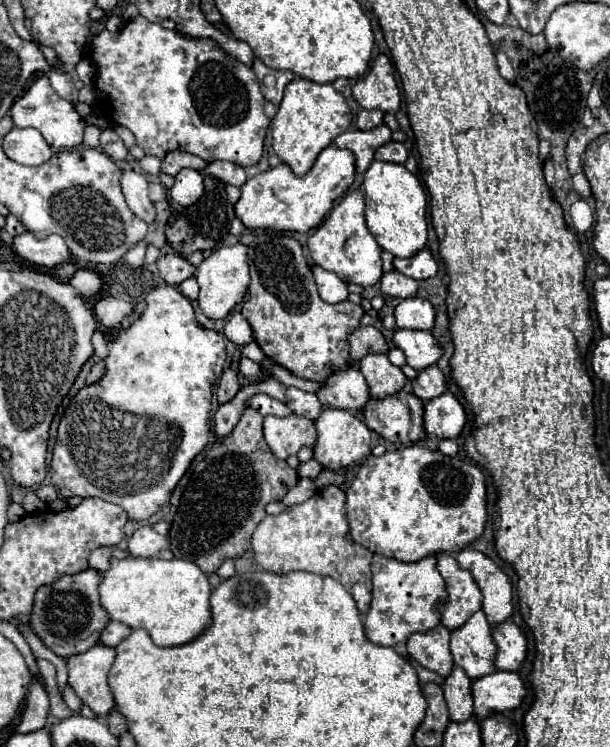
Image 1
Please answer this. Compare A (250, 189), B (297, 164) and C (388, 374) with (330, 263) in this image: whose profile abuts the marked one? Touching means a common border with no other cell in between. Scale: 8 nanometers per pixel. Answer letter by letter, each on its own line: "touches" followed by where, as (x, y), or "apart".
A: touches (332, 207)
B: apart
C: apart

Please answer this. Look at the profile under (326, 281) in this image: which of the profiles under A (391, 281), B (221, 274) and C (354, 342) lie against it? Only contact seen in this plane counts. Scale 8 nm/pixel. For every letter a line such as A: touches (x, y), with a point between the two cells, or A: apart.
A: apart
B: apart
C: apart

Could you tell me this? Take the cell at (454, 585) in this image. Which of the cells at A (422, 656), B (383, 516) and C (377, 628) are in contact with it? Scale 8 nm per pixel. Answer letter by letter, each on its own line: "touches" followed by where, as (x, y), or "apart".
A: touches (445, 626)
B: touches (445, 552)
C: touches (442, 578)

